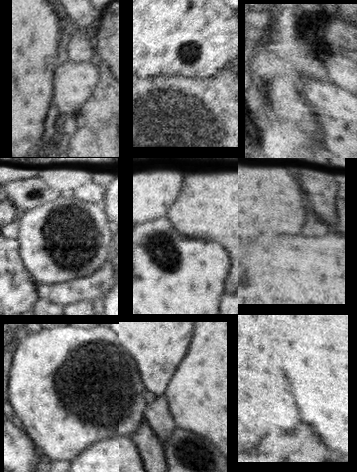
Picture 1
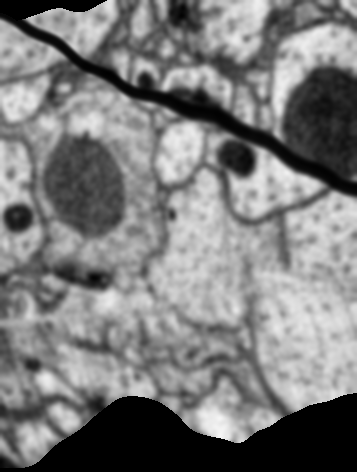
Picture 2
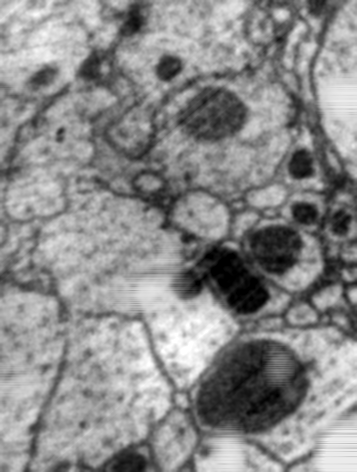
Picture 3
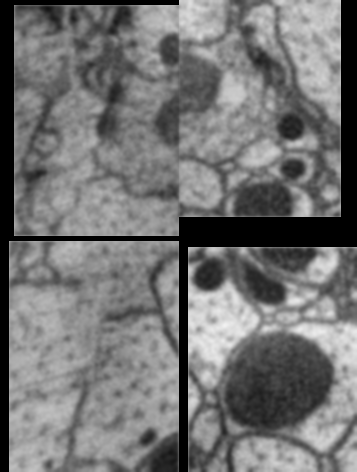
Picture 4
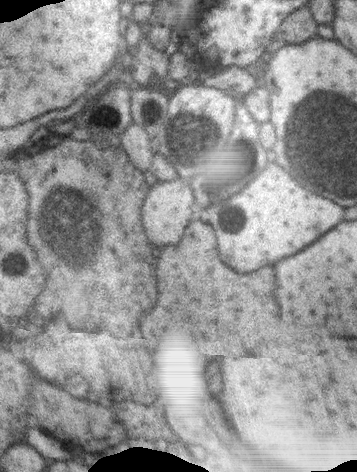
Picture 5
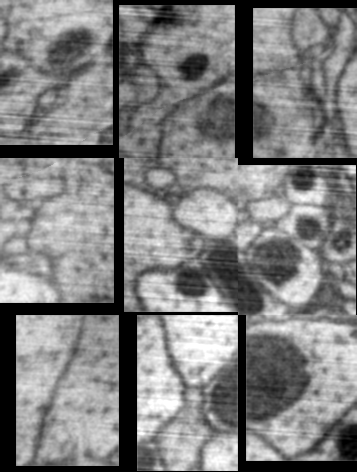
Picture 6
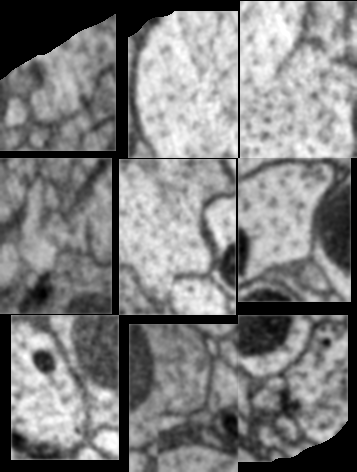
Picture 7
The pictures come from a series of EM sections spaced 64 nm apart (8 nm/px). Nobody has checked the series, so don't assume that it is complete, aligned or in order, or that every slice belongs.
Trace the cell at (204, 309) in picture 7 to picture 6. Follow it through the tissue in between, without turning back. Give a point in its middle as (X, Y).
(207, 213)

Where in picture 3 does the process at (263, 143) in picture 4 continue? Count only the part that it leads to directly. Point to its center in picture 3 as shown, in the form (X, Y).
(274, 195)

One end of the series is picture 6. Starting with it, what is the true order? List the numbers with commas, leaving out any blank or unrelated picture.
6, 3, 5, 4, 2, 1, 7

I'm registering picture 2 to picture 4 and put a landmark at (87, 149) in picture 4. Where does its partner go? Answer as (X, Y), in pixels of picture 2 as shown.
(122, 301)

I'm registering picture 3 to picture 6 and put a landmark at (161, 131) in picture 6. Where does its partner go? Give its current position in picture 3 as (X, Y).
(155, 128)

